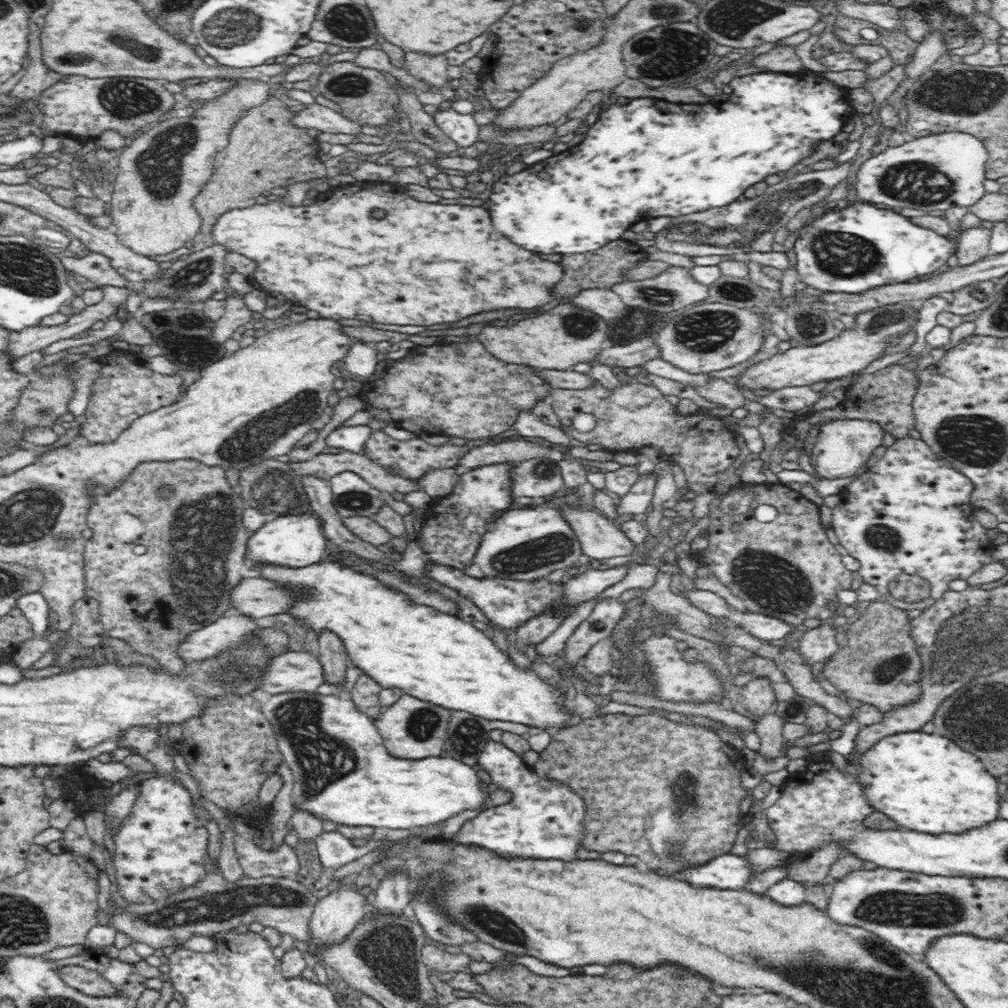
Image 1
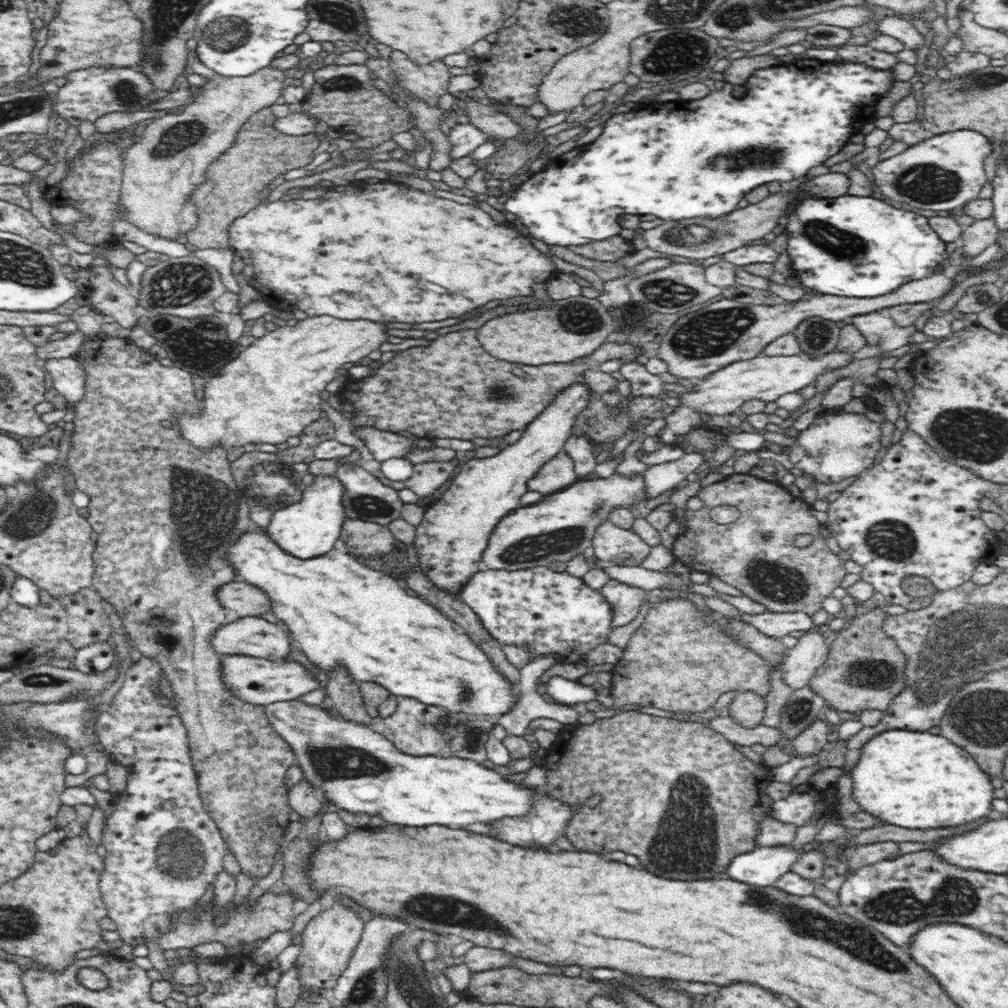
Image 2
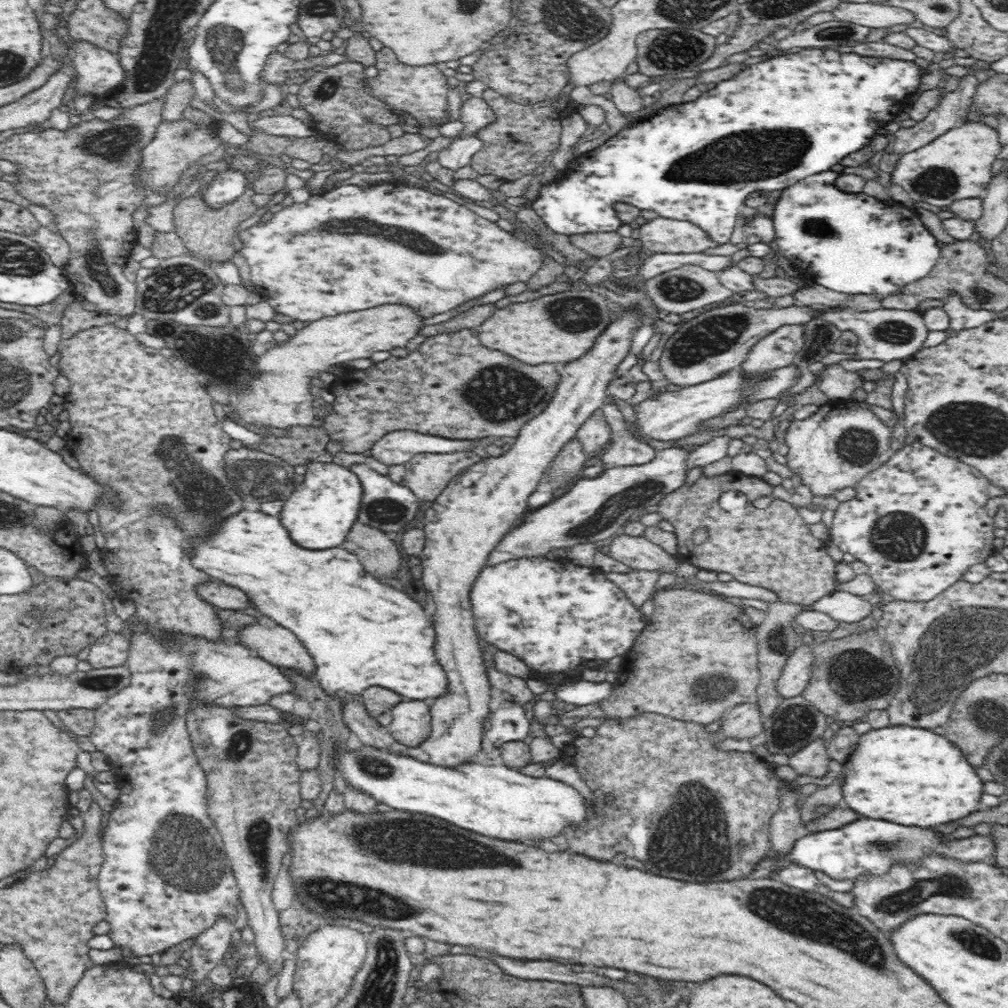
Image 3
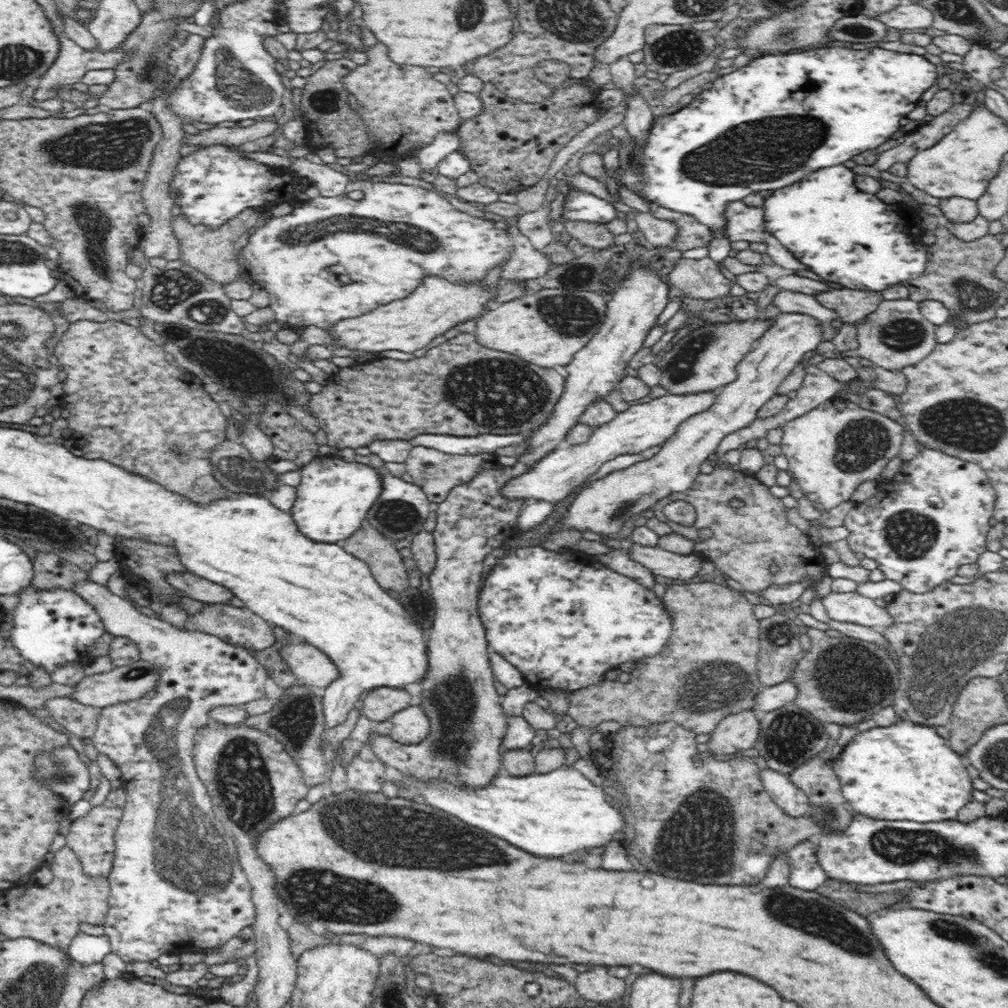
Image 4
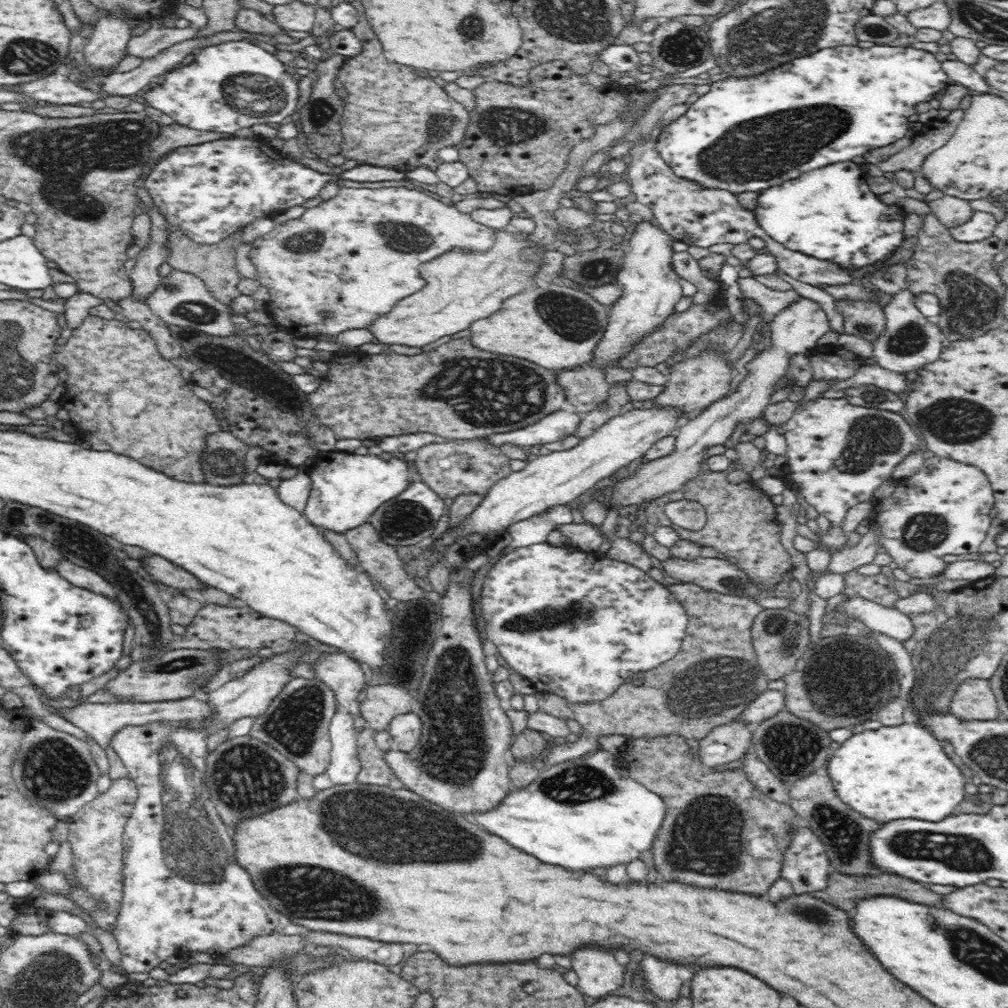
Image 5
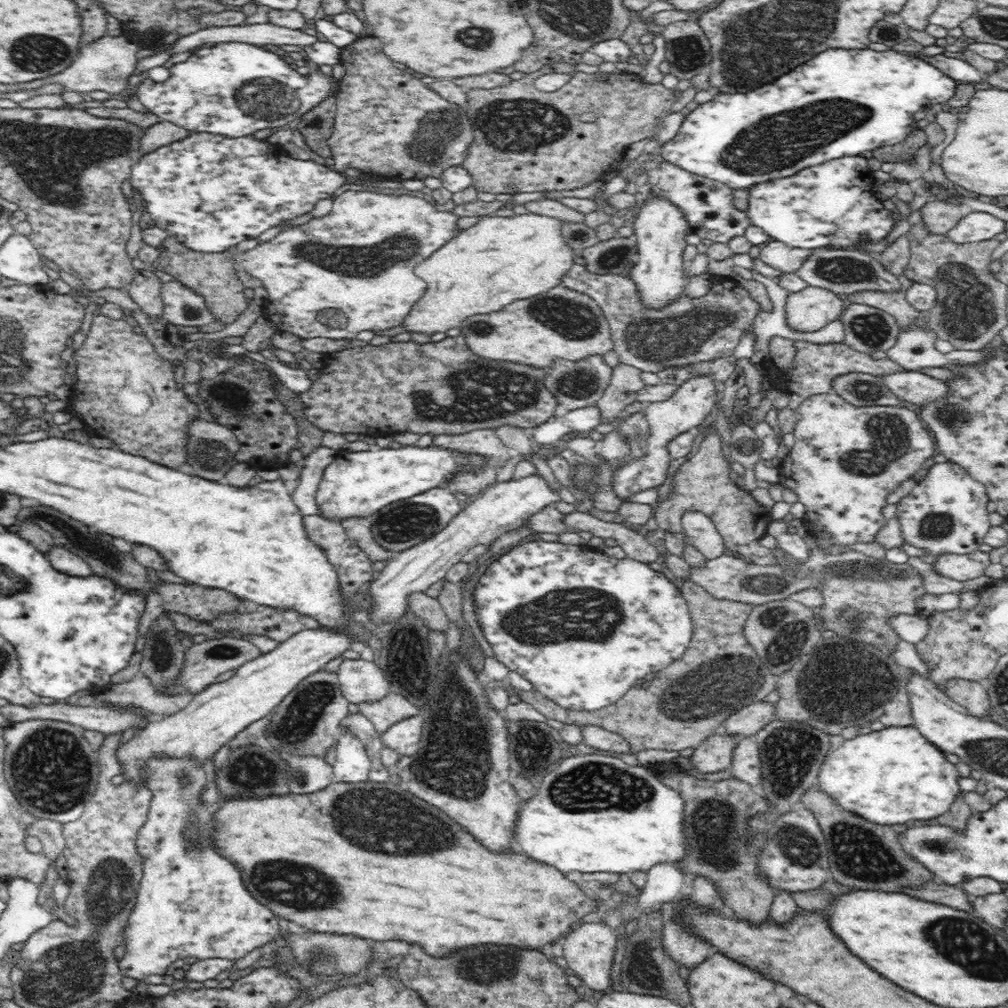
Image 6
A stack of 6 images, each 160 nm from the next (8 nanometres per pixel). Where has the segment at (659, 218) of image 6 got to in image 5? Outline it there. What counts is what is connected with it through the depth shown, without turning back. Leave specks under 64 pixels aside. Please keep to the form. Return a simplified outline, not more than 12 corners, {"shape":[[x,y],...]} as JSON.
{"shape":[[642,220],[616,273],[623,295],[593,352],[598,368],[672,314],[684,296],[676,240]]}

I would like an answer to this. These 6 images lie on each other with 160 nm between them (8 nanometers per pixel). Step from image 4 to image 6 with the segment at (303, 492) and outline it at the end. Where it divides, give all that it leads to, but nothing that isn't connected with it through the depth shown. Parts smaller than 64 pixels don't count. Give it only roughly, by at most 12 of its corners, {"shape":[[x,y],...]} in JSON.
{"shape":[[435,444],[339,450],[316,503],[324,519],[388,504],[485,467]]}

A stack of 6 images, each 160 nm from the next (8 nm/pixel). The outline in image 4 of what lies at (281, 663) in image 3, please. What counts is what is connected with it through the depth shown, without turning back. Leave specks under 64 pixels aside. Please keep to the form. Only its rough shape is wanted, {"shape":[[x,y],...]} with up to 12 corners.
{"shape":[[280,648],[301,684],[323,691],[340,676],[319,648]]}

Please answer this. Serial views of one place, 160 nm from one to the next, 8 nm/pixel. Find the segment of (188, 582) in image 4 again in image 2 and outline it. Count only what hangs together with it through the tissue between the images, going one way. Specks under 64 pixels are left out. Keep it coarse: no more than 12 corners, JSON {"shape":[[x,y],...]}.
{"shape":[[244,582],[223,585],[216,599],[240,617],[270,610],[268,596]]}

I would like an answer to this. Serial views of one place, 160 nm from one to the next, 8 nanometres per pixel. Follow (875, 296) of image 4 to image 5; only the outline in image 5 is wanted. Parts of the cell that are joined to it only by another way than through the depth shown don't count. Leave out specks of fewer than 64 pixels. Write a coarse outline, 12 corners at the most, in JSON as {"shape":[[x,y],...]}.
{"shape":[[838,299],[844,333],[872,344],[885,333],[878,303]]}

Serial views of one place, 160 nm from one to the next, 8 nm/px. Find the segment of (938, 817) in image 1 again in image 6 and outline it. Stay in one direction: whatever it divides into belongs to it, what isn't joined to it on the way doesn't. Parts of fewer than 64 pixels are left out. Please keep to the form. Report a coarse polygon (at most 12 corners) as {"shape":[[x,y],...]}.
{"shape":[[916,727],[846,740],[816,788],[874,824],[930,820],[961,791]]}

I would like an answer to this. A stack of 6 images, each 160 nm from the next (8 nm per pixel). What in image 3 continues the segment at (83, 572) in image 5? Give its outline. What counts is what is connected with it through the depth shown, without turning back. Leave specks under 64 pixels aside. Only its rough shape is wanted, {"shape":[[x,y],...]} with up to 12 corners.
{"shape":[[132,622],[89,735],[119,787],[97,887],[152,957],[241,902],[196,704],[292,683],[240,643]]}

